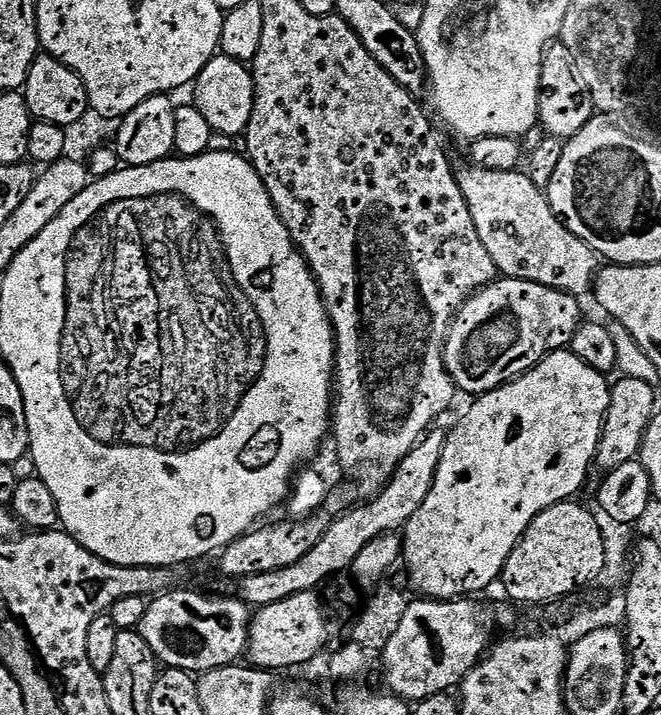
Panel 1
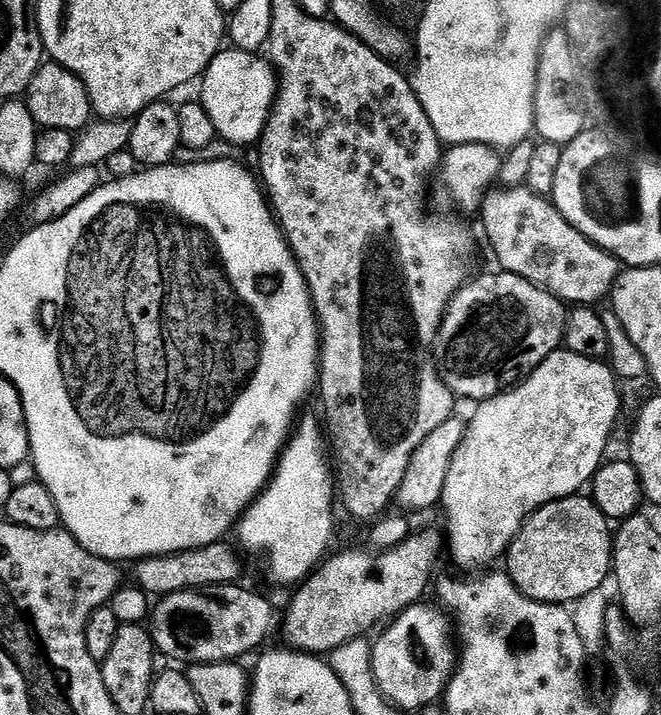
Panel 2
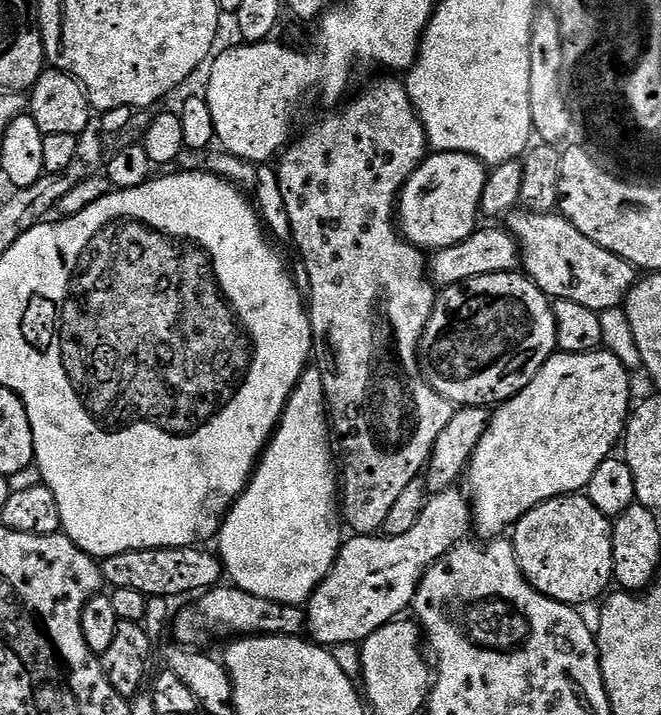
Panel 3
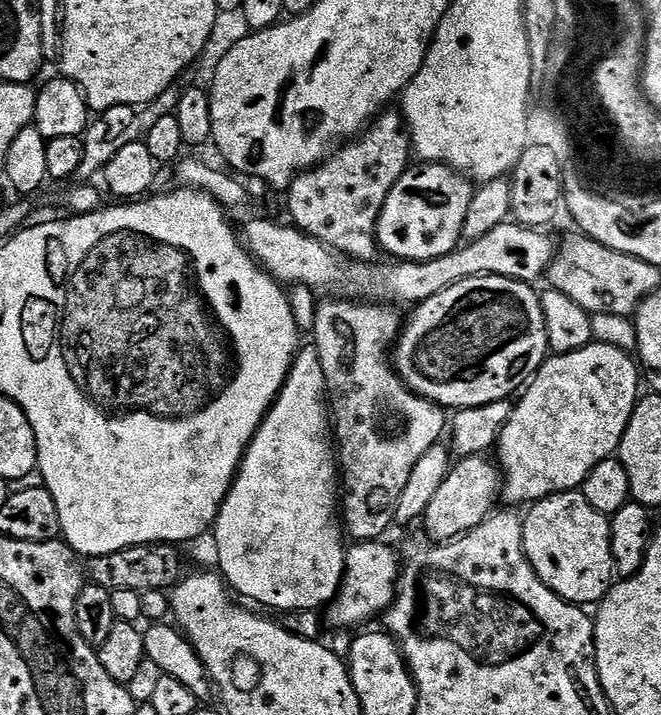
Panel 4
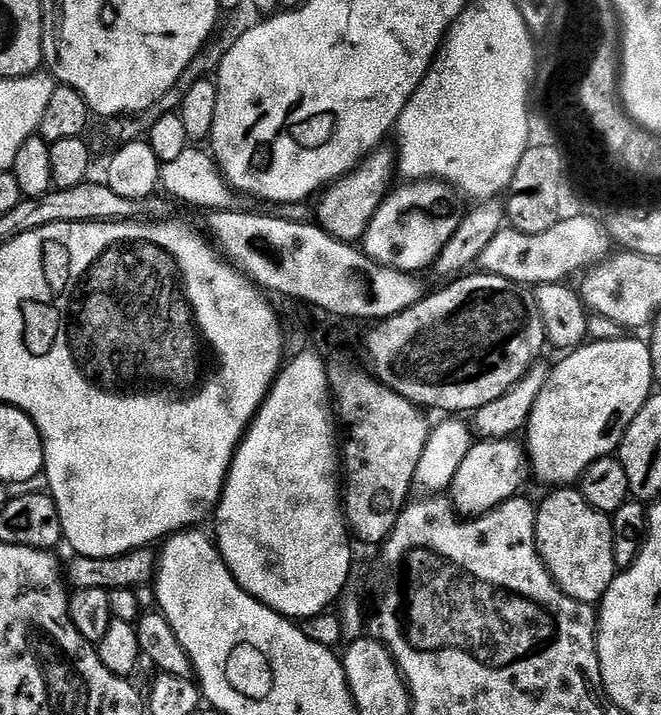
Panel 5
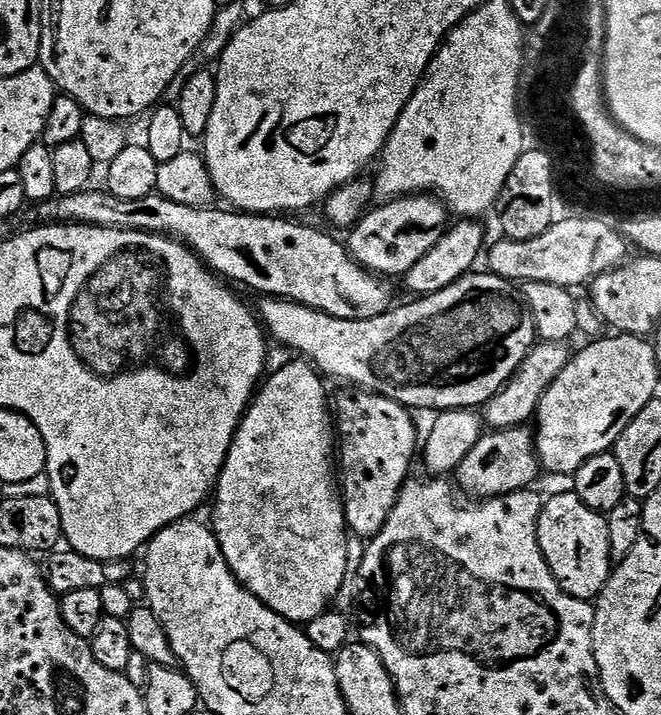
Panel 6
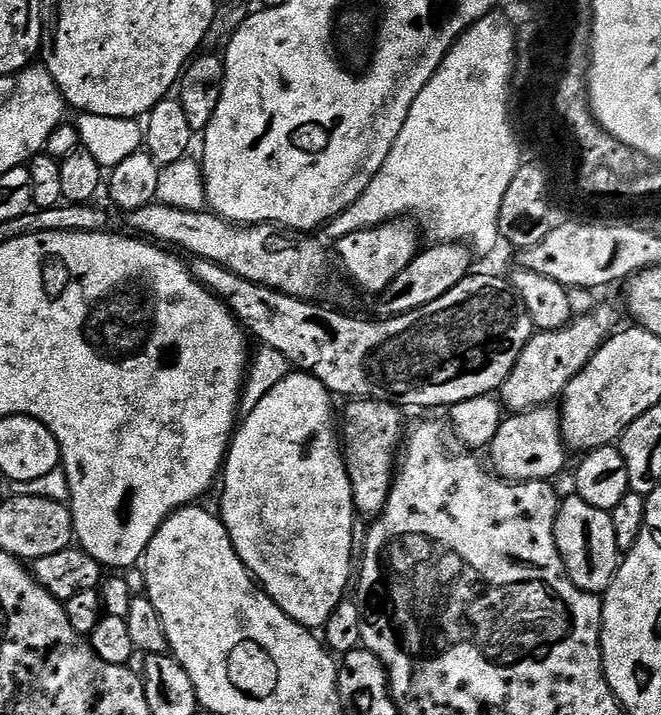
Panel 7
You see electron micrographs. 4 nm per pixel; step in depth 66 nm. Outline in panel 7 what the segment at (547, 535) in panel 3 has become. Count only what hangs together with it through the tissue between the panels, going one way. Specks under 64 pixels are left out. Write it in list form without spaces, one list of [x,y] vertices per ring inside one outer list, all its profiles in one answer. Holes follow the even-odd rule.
[[[578,495],[569,496],[561,501],[558,518],[555,519],[555,544],[571,581],[579,589],[600,596],[607,592],[619,568],[617,530],[611,513],[590,506]]]

